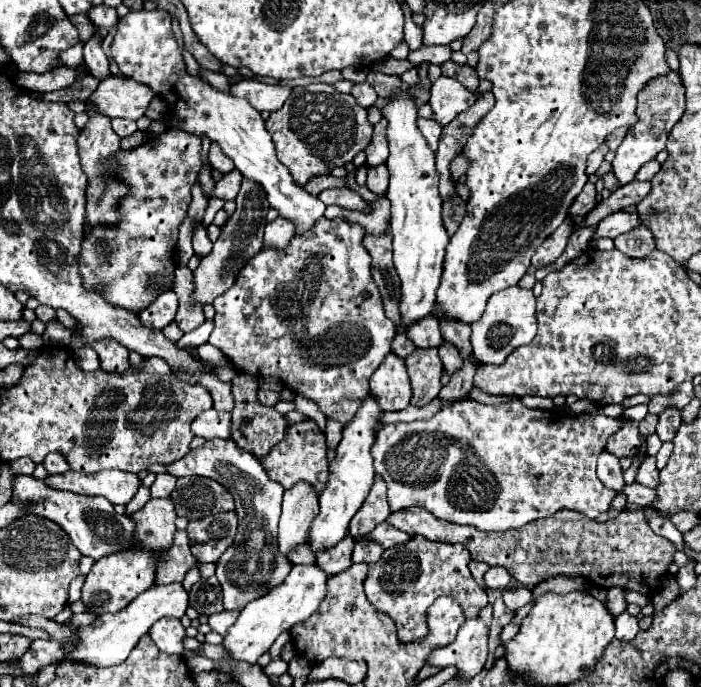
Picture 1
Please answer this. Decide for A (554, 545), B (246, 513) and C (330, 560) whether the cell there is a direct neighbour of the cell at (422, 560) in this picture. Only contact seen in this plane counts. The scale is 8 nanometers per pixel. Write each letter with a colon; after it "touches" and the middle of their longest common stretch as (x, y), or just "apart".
A: touches (446, 542)
B: apart
C: apart

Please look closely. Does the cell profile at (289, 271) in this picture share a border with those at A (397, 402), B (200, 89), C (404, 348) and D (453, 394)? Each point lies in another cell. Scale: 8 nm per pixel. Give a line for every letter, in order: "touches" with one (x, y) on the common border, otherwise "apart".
A: touches (375, 369)
B: touches (312, 229)
C: touches (392, 339)
D: apart

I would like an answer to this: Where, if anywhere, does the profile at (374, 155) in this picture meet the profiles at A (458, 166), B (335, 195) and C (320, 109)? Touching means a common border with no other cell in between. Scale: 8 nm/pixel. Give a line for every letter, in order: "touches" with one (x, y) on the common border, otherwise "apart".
A: apart
B: apart
C: touches (370, 138)

